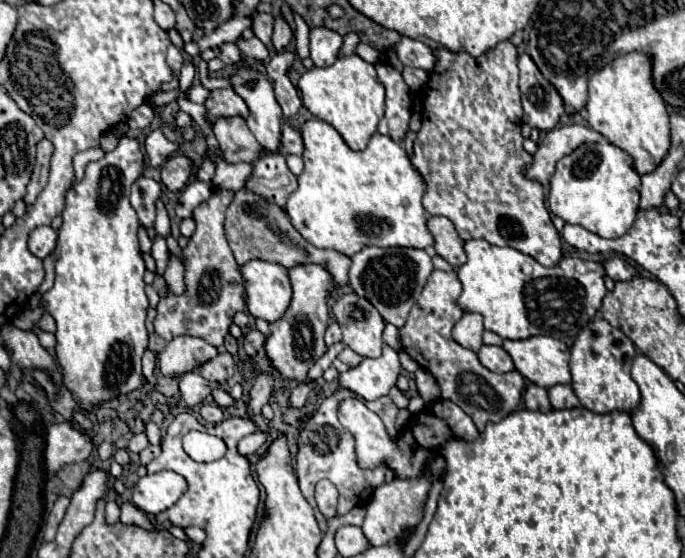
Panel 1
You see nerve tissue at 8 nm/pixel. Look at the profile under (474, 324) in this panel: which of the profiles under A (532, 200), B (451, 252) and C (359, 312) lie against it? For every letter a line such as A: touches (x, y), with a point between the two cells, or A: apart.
A: apart
B: apart
C: apart

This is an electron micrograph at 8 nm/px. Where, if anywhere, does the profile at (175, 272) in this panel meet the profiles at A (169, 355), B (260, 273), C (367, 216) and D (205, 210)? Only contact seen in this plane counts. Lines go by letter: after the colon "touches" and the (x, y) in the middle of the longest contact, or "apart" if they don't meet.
A: apart
B: apart
C: apart
D: touches (183, 282)

